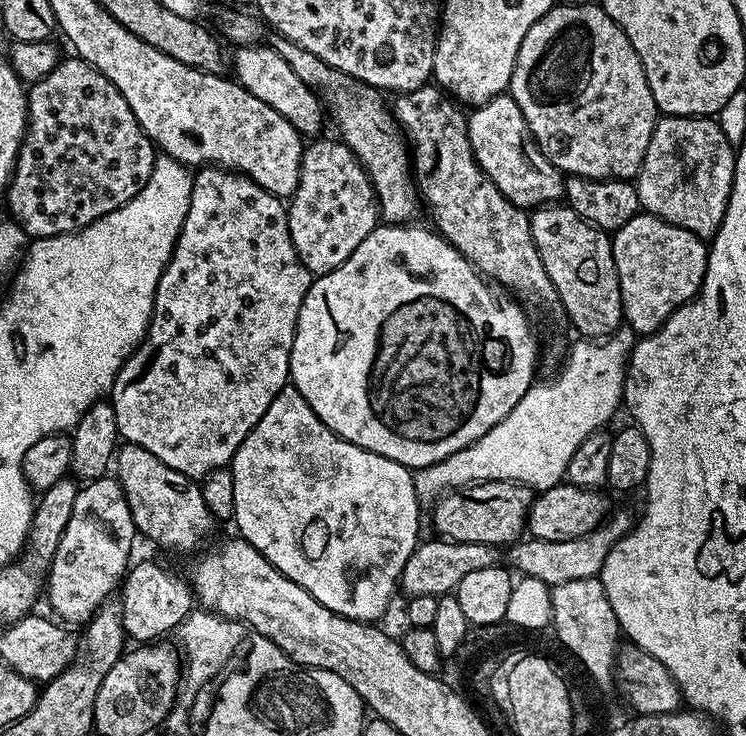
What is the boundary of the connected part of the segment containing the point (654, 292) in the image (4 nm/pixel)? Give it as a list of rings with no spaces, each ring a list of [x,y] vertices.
[[[642,210],[614,233],[612,253],[627,327],[647,334],[662,327],[674,310],[699,294],[706,274],[708,244],[690,230]]]

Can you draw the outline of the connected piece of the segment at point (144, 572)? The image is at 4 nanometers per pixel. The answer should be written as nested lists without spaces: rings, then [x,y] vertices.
[[[144,560],[141,564],[133,563],[129,567],[119,589],[118,607],[120,621],[124,627],[125,637],[136,639],[136,642],[156,642],[167,632],[175,633],[194,608],[194,597],[191,587],[176,576],[171,576],[160,564]]]

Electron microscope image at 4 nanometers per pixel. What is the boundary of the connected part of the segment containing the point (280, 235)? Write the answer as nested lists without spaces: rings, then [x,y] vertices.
[[[215,166],[201,167],[192,178],[192,193],[184,219],[184,230],[178,234],[176,244],[172,247],[172,256],[158,278],[152,317],[144,332],[144,338],[132,352],[132,357],[121,366],[120,373],[112,384],[110,403],[114,410],[119,439],[150,450],[150,454],[166,462],[170,470],[178,470],[197,482],[203,481],[216,468],[228,468],[232,463],[232,455],[236,453],[238,446],[242,446],[246,434],[250,434],[250,430],[258,426],[262,414],[270,410],[270,402],[274,402],[278,390],[282,390],[289,383],[288,367],[296,337],[298,314],[313,279],[313,273],[309,272],[294,250],[285,201],[272,192],[262,190],[262,186],[255,184],[248,176],[241,176],[239,172],[230,172],[227,168]]]

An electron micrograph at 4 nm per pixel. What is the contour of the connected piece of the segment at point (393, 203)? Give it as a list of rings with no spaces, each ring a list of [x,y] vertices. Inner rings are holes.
[[[280,38],[274,46],[278,54],[290,62],[290,70],[294,70],[302,82],[309,84],[318,93],[331,115],[332,112],[336,115],[336,124],[340,127],[339,139],[360,159],[360,164],[368,172],[372,189],[376,191],[379,219],[385,224],[407,225],[411,221],[408,219],[415,214],[416,207],[421,207],[422,201],[414,183],[410,148],[389,101],[388,104],[384,101],[387,99],[379,88],[371,88],[353,76],[342,74],[294,42]]]

